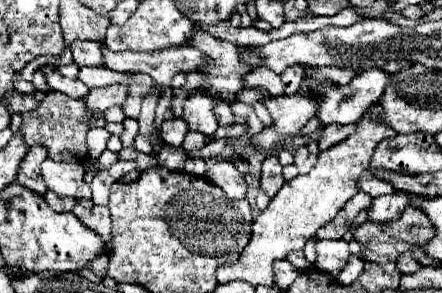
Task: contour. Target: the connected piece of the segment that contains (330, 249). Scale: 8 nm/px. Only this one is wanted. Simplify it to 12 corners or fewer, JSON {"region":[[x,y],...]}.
{"region":[[319,240],[315,266],[337,276],[349,260],[345,240]]}

